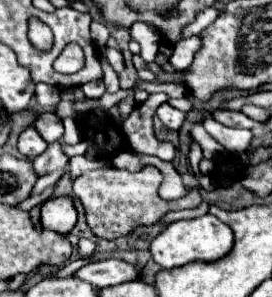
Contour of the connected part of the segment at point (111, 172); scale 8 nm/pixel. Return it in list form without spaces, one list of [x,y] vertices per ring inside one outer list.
[[[146,165],[138,173],[122,171],[116,167],[102,167],[96,171],[86,171],[74,179],[74,194],[80,198],[86,214],[90,231],[102,239],[118,239],[132,233],[138,227],[156,225],[166,213],[178,209],[194,209],[200,205],[200,193],[188,191],[186,197],[178,201],[164,201],[158,197],[158,187],[162,181],[162,173]]]

